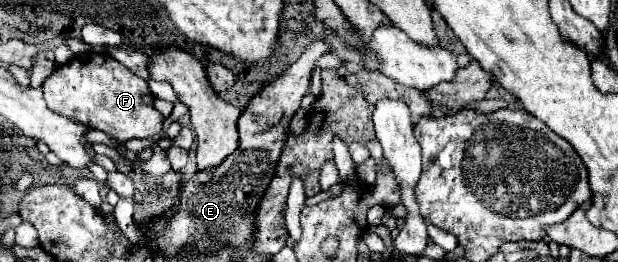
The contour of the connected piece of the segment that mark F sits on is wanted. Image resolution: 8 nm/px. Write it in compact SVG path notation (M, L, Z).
M85 52L73 56L67 64L55 68L43 82L43 92L49 110L119 140L151 138L163 130L165 116L153 108L153 96L147 82L109 54Z

